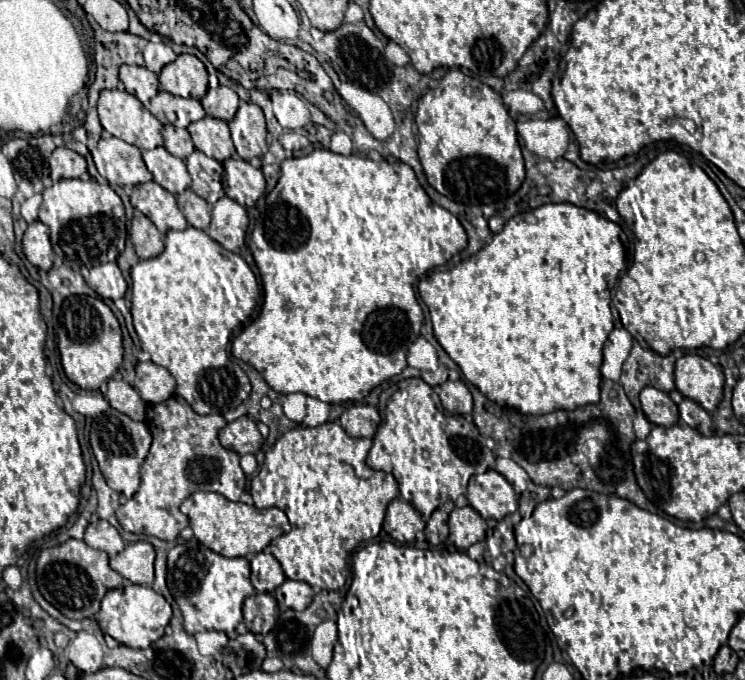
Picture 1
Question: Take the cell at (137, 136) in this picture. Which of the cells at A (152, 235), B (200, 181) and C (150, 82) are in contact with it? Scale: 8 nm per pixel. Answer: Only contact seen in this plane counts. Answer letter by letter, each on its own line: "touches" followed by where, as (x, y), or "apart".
A: apart
B: apart
C: touches (133, 95)

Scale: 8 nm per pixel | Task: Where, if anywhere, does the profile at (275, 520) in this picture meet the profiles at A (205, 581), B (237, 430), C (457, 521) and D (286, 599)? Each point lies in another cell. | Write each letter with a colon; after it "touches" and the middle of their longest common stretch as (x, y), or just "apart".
A: touches (218, 553)
B: apart
C: apart
D: apart

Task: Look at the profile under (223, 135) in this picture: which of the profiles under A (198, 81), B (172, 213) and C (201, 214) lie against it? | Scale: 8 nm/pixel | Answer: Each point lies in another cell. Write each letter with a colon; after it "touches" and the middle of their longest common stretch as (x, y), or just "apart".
A: apart
B: apart
C: apart

